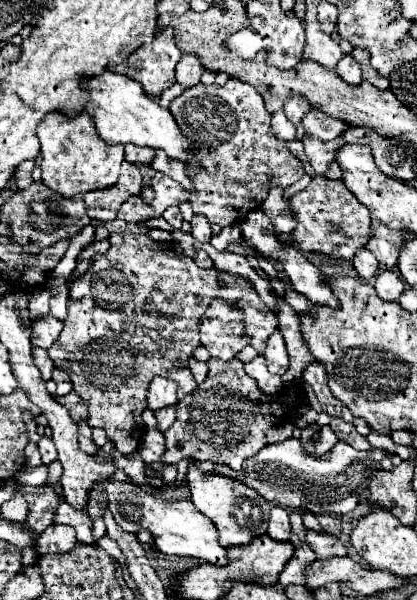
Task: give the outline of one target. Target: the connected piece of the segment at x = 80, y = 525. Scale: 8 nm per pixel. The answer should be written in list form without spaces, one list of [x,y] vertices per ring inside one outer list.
[[[65,500],[59,502],[57,510],[55,510],[55,516],[53,516],[53,522],[55,524],[67,524],[71,528],[75,528],[77,532],[77,540],[83,542],[83,544],[93,544],[95,538],[91,534],[91,524],[93,520],[87,516],[87,512],[79,512],[77,508],[71,508],[71,504],[67,504]]]

